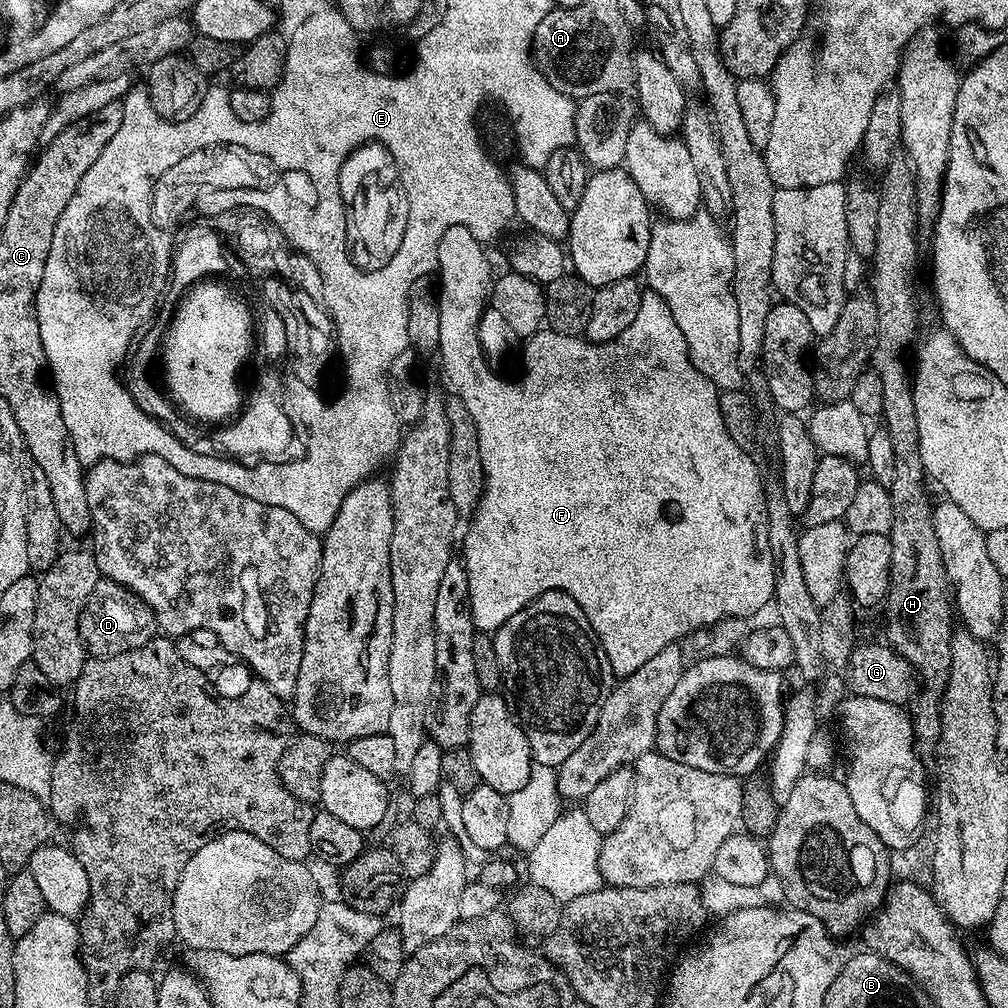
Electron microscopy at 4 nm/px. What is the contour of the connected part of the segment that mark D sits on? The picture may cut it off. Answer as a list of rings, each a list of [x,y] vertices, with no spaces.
[[[101,578],[80,615],[80,637],[85,649],[93,657],[103,658],[122,654],[126,650],[138,650],[138,646],[146,646],[146,642],[153,640],[156,635],[156,616],[150,606],[146,606],[142,598],[138,598],[123,584]]]

